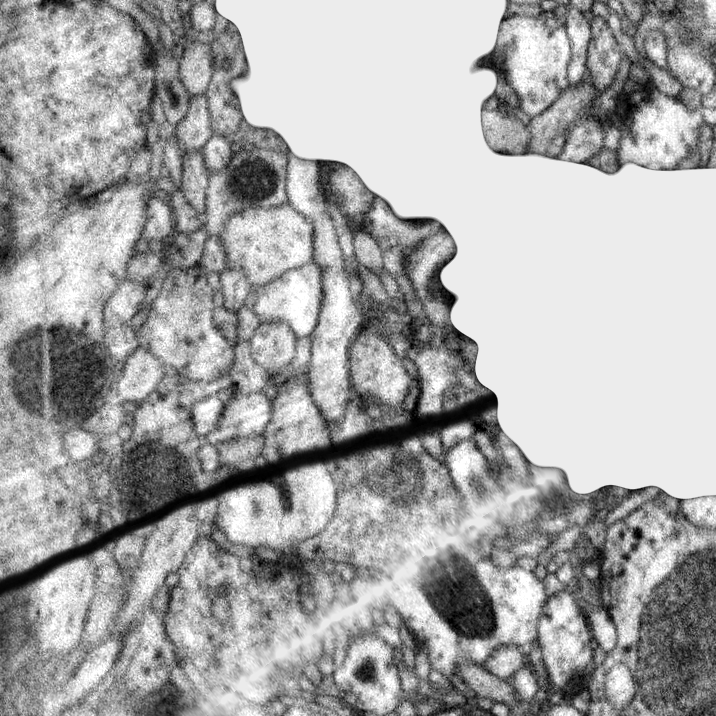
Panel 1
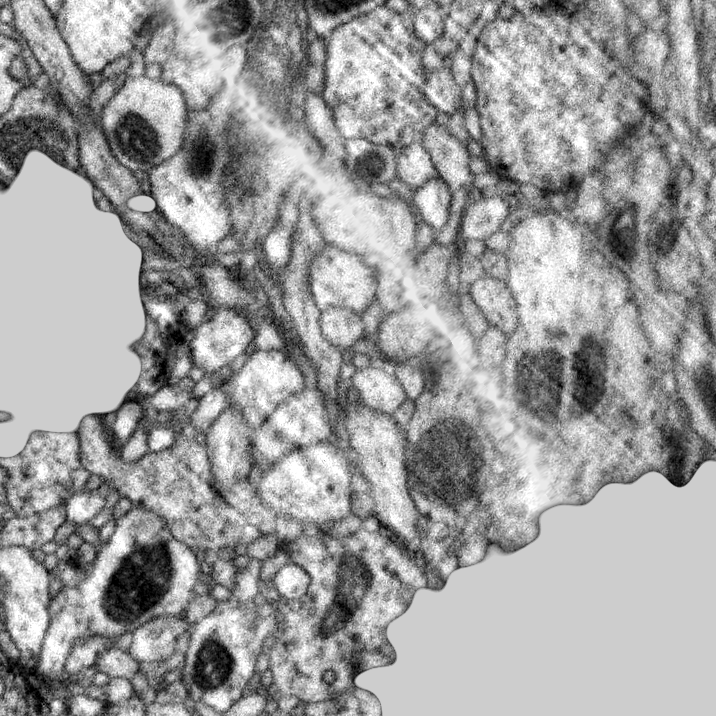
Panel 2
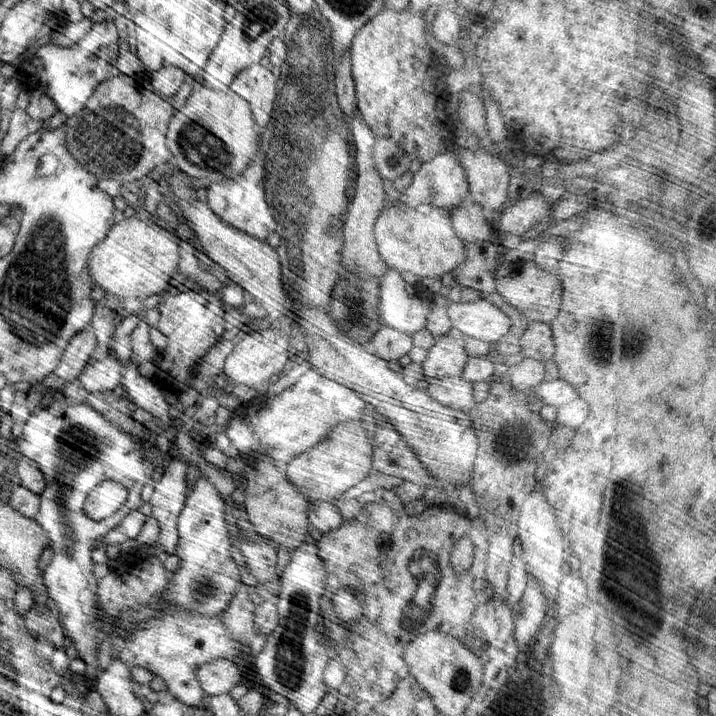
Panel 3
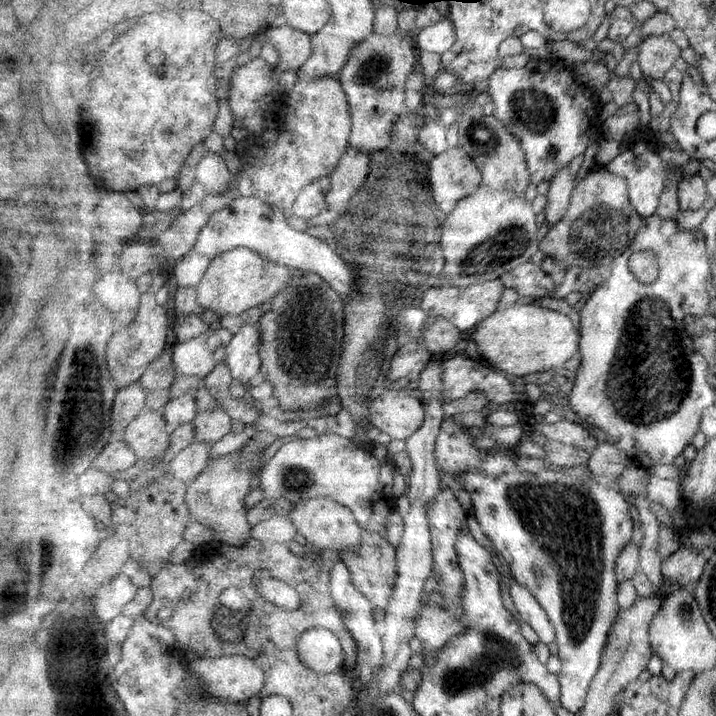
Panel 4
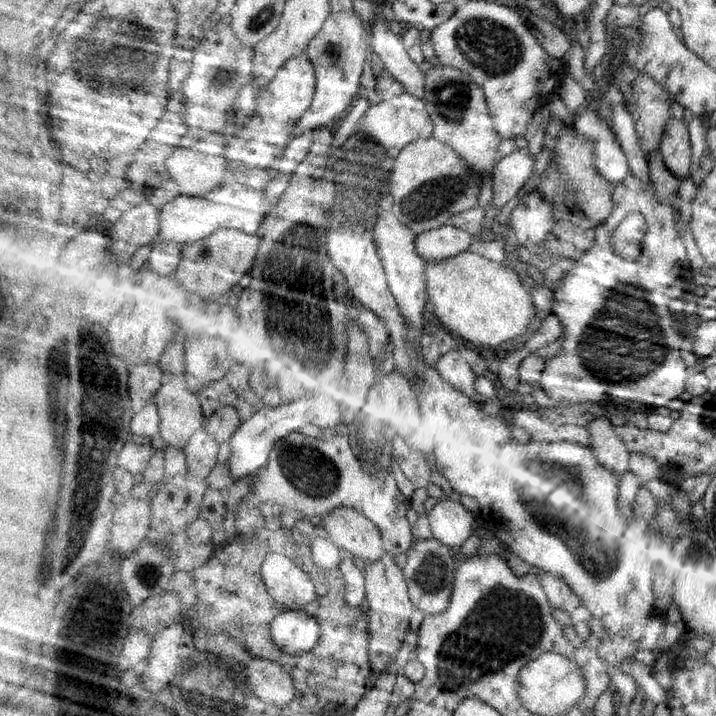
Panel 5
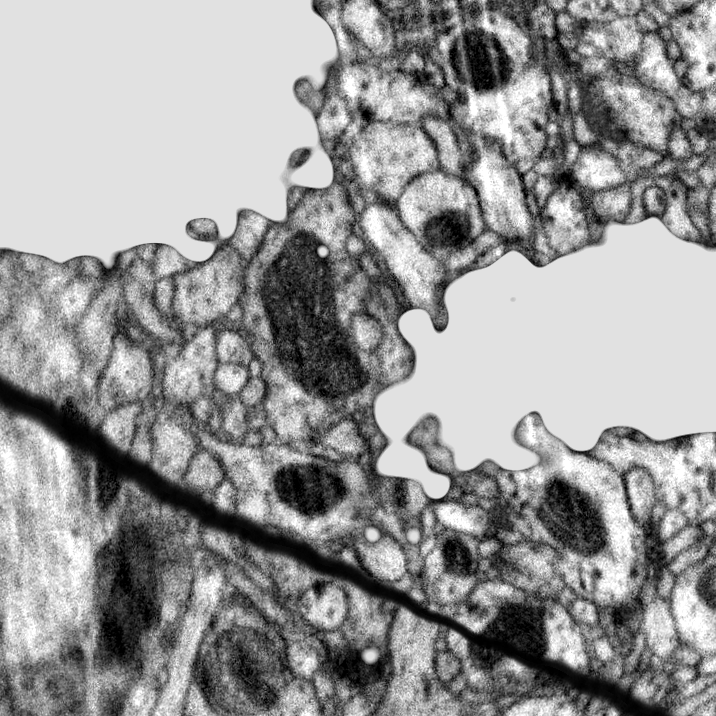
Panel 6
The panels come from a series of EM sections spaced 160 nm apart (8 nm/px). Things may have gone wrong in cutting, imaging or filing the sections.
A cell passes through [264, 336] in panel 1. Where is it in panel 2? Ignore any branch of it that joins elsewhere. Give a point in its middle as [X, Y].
[341, 328]

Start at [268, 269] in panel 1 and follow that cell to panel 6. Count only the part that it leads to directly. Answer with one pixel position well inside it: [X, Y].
[205, 295]

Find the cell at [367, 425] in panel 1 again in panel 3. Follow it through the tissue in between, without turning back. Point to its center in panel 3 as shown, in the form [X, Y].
[281, 427]

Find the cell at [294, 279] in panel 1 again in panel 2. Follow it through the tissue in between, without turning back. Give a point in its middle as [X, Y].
[336, 280]

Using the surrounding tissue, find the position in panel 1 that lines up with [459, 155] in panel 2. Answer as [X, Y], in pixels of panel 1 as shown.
[167, 162]

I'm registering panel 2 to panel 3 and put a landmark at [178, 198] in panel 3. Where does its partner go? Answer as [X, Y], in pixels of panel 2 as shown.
[117, 201]

